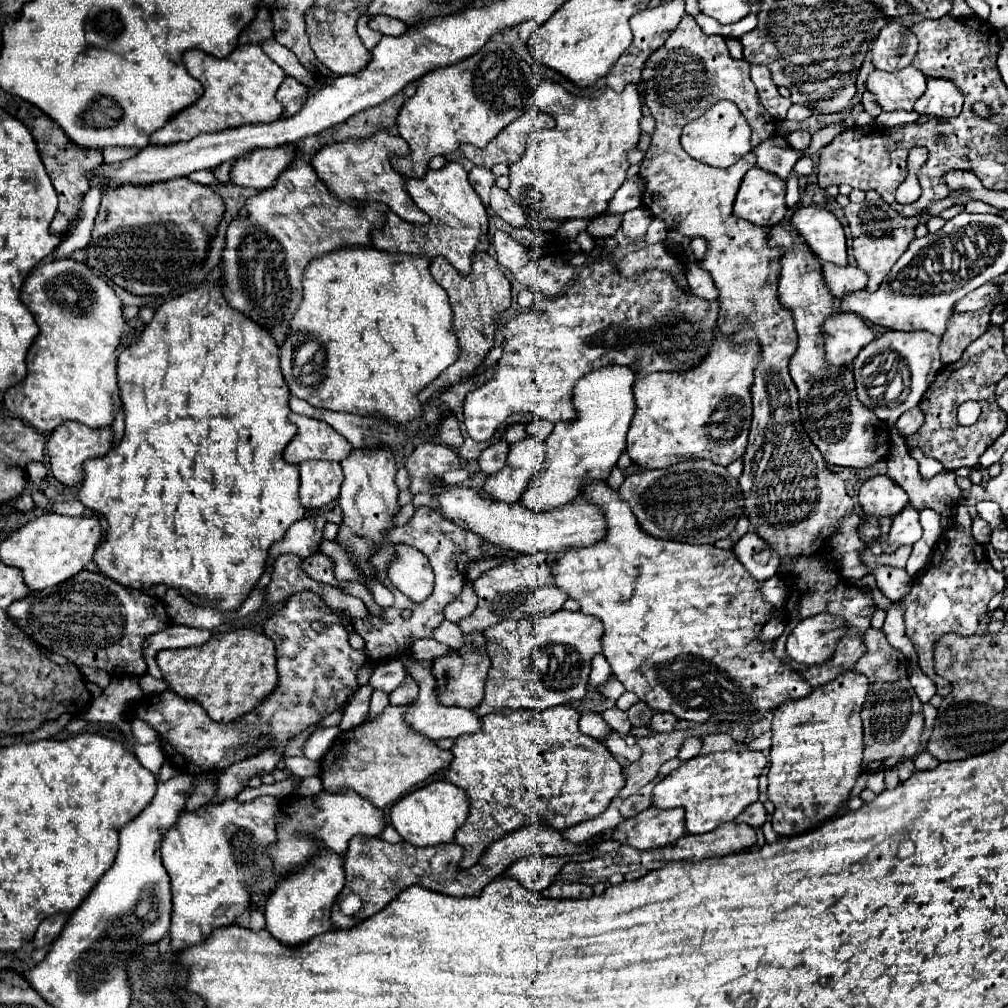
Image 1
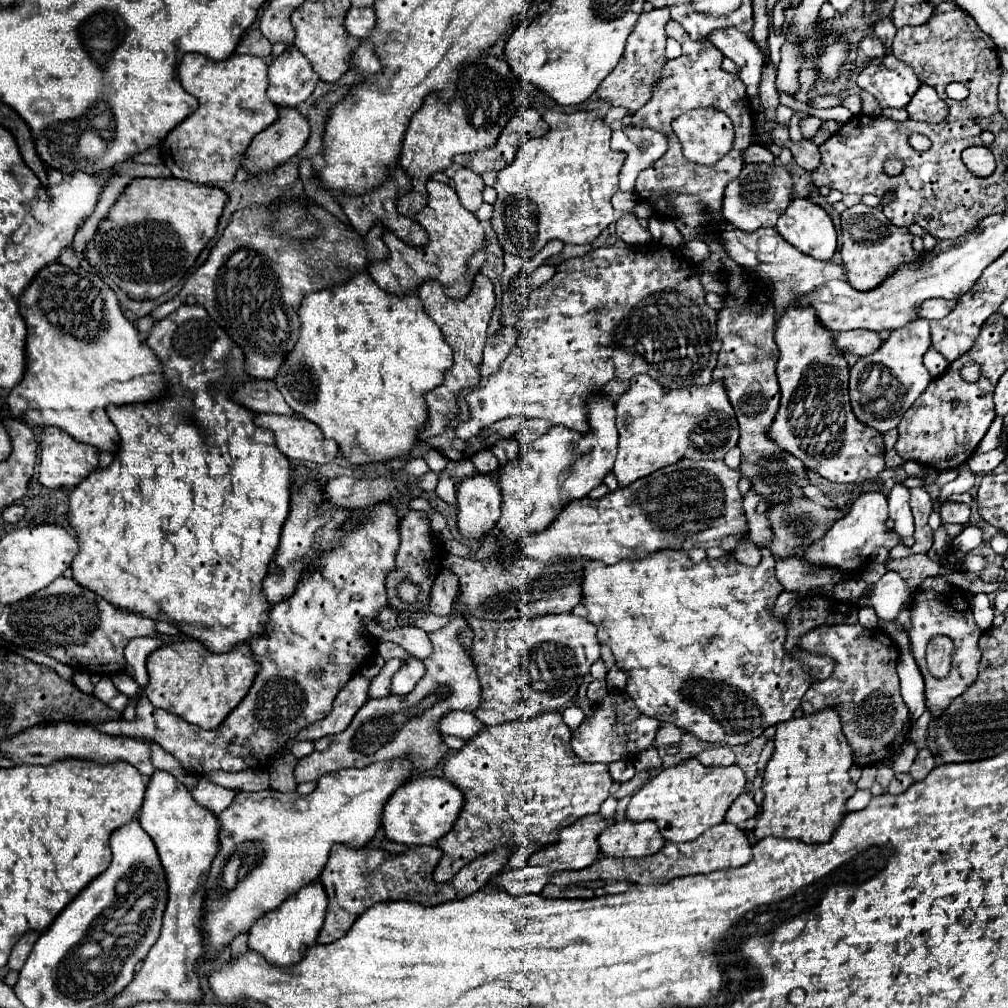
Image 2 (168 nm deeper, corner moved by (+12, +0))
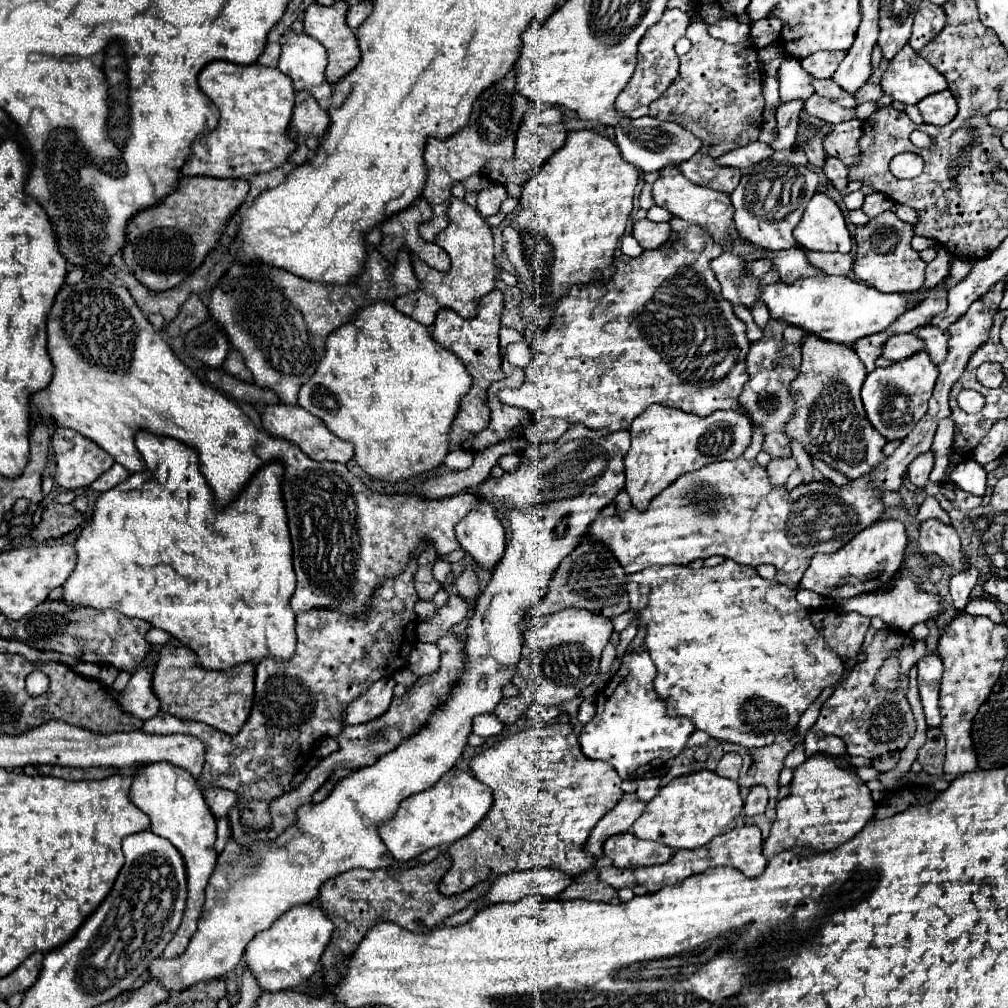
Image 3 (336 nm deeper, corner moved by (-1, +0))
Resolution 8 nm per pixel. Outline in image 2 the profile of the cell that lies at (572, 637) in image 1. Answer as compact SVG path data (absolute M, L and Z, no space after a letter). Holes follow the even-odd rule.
M569 612L505 622L469 618L467 622L475 634L471 656L483 688L475 716L487 726L567 706L589 674L591 664L601 658L595 626L587 618Z

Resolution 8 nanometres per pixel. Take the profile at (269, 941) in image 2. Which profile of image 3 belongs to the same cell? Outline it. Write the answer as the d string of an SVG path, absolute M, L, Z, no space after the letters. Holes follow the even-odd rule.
M316 902L290 908L268 930L256 934L250 940L244 952L246 968L258 980L260 990L266 992L294 990L318 970L320 956L328 944L328 938L332 936L332 930L334 930L332 922L328 922L328 918L320 914L320 906L316 906Z

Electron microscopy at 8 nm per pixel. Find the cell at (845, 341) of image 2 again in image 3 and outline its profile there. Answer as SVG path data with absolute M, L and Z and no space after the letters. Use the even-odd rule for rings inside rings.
M896 334L884 344L882 356L898 362L898 360L906 360L922 350L926 350L926 342L922 338L918 338L916 334Z

